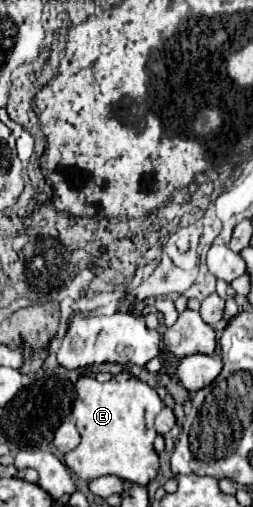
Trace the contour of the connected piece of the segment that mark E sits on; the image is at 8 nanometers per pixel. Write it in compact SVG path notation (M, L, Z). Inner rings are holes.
M79 377L75 392L73 417L81 443L65 453L65 465L85 481L101 475L115 475L123 481L147 487L159 471L159 455L153 447L157 437L153 419L163 409L163 401L157 391L135 377L105 383L93 377Z

